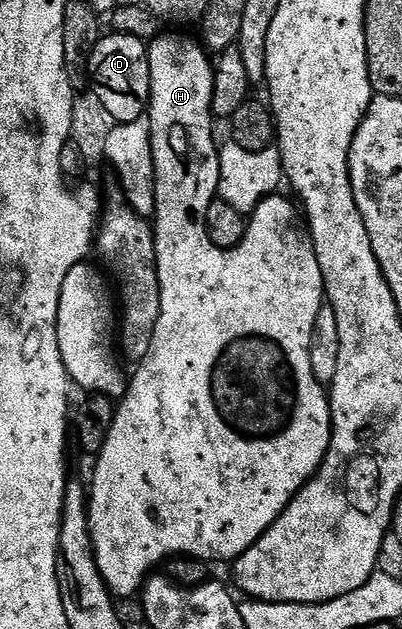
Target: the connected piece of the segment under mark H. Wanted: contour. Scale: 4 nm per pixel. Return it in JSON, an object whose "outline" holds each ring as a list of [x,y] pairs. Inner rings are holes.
{"outline":[[[162,32],[158,34],[152,42],[148,43],[149,67],[151,68],[151,96],[149,97],[147,117],[149,119],[149,139],[151,140],[151,148],[153,149],[151,189],[153,192],[153,202],[155,203],[155,207],[157,206],[157,222],[155,218],[155,221],[152,223],[152,228],[153,239],[155,240],[155,252],[157,253],[157,271],[159,272],[161,315],[159,316],[159,324],[155,324],[155,336],[151,340],[151,352],[147,352],[145,359],[136,363],[134,370],[137,371],[131,374],[123,397],[116,403],[117,411],[115,412],[115,420],[111,424],[111,436],[107,436],[107,444],[103,444],[100,454],[96,455],[95,462],[97,462],[97,467],[93,470],[93,490],[91,486],[91,493],[87,498],[89,504],[89,535],[93,541],[93,554],[97,558],[97,567],[103,576],[105,587],[108,588],[109,593],[117,600],[129,598],[133,593],[134,597],[134,595],[144,587],[150,575],[154,573],[153,566],[159,565],[160,562],[165,564],[172,559],[176,559],[178,556],[184,556],[186,558],[196,558],[208,564],[214,564],[214,562],[226,562],[226,564],[229,564],[236,560],[240,554],[247,552],[247,548],[251,548],[251,544],[255,544],[255,540],[259,540],[259,536],[263,536],[263,532],[267,532],[271,528],[271,524],[275,524],[275,520],[288,508],[291,499],[317,474],[317,469],[321,467],[323,460],[327,456],[329,445],[331,444],[331,436],[333,435],[333,413],[329,407],[329,395],[326,387],[315,376],[315,372],[311,370],[311,340],[313,339],[313,329],[315,328],[315,316],[319,316],[319,308],[326,301],[325,281],[323,280],[323,272],[319,268],[319,260],[313,247],[313,239],[309,237],[309,231],[299,217],[298,207],[296,205],[293,207],[287,199],[281,198],[282,195],[280,193],[270,194],[269,197],[264,198],[263,201],[253,209],[253,213],[245,227],[245,238],[238,246],[230,246],[228,248],[216,246],[209,235],[207,212],[219,194],[221,184],[221,156],[219,153],[219,142],[213,139],[215,117],[212,104],[213,89],[215,88],[215,62],[214,59],[209,59],[209,57],[211,57],[210,51],[206,49],[198,39],[197,42],[193,38],[188,38],[185,34],[168,34],[168,32]]]}

